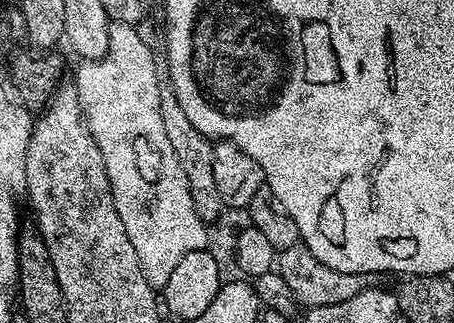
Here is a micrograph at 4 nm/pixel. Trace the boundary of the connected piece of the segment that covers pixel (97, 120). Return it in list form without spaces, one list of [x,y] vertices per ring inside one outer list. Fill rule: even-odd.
[[[110,21],[109,51],[104,58],[82,61],[77,70],[77,78],[81,81],[79,91],[85,123],[97,139],[106,162],[115,208],[135,246],[147,283],[159,292],[171,280],[171,272],[175,272],[179,260],[183,260],[187,252],[204,250],[210,245],[210,227],[199,216],[199,212],[195,212],[195,204],[191,204],[191,188],[187,188],[187,176],[183,176],[183,168],[179,168],[179,160],[167,140],[167,132],[159,116],[162,83],[157,82],[157,62],[137,31],[138,27],[131,23]]]

